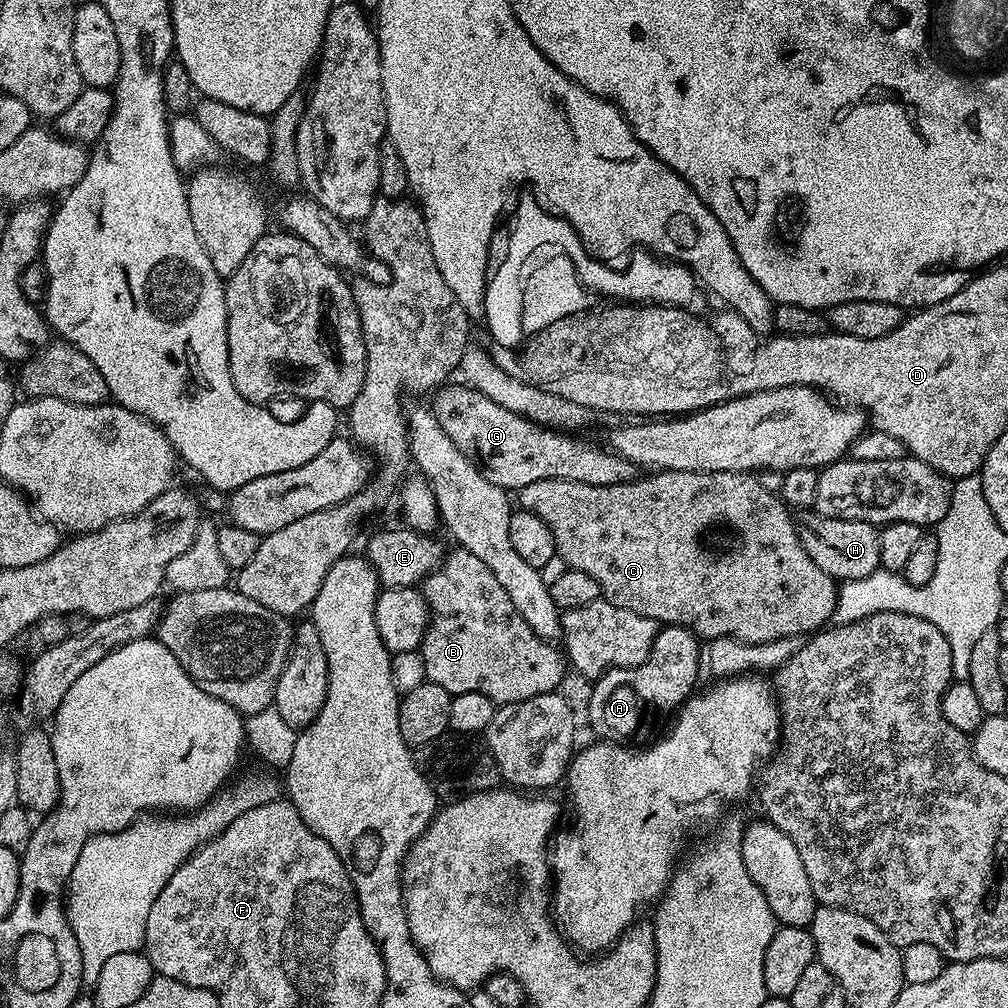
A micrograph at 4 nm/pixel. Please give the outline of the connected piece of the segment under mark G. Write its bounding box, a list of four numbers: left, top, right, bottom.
[430,382,637,490]

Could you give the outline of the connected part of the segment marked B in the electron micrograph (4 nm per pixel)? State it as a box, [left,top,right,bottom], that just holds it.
[419,546,566,706]

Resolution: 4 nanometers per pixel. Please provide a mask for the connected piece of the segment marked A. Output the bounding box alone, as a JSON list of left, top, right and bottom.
[588,626,702,742]

